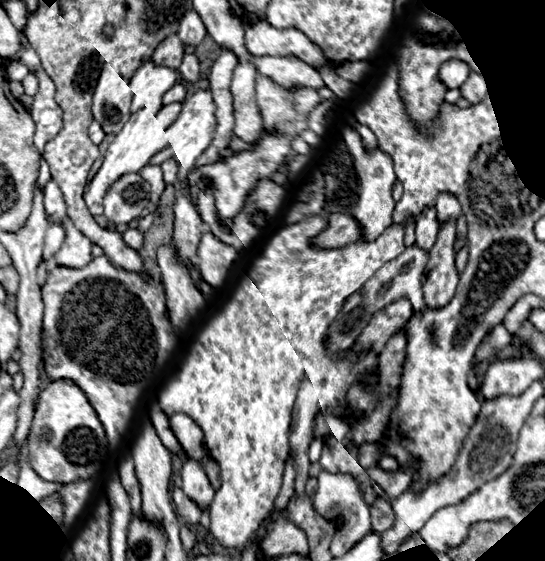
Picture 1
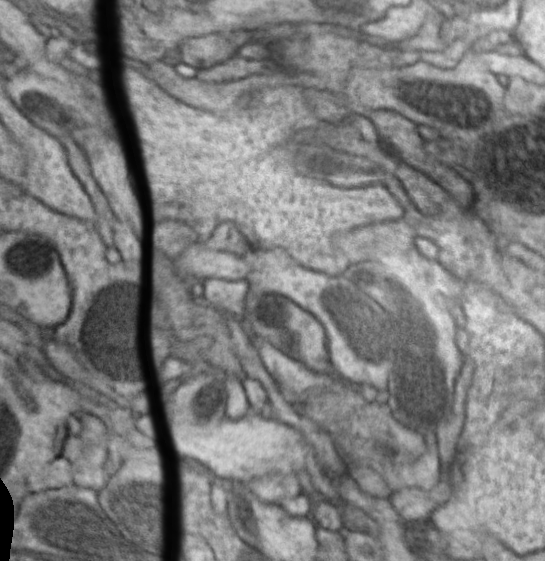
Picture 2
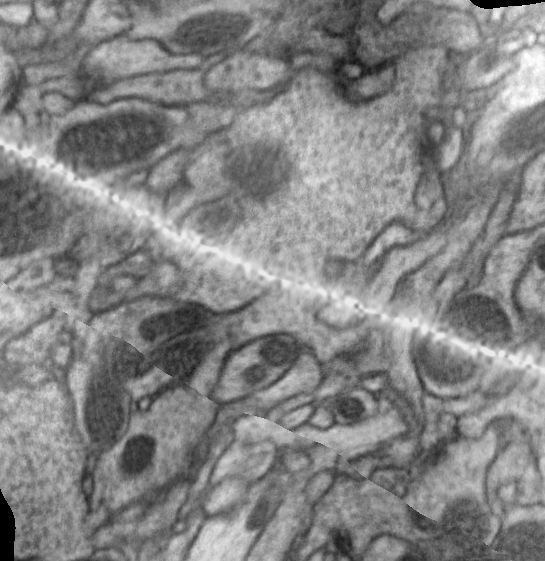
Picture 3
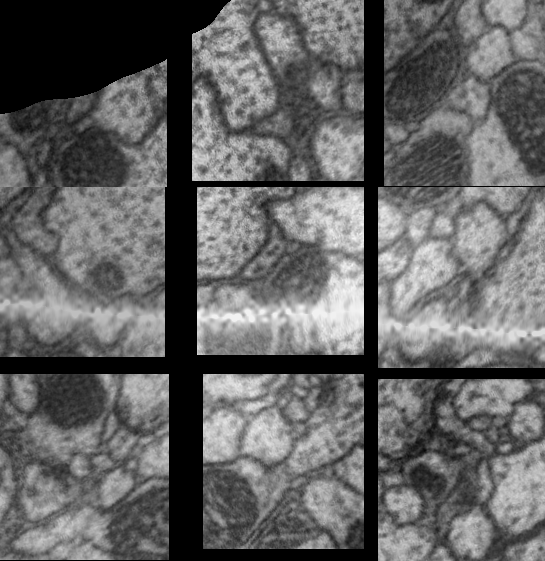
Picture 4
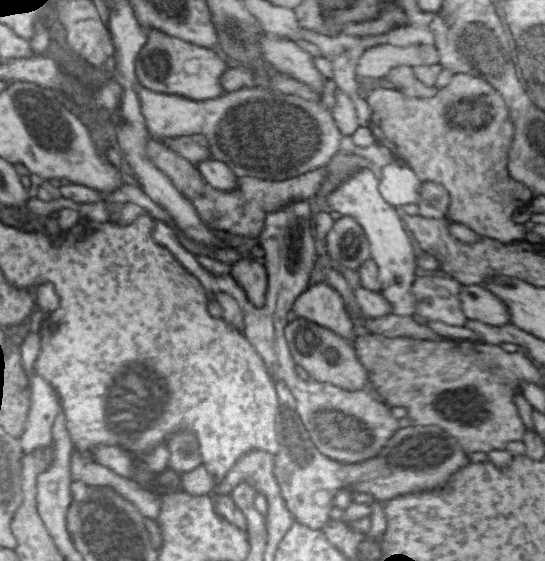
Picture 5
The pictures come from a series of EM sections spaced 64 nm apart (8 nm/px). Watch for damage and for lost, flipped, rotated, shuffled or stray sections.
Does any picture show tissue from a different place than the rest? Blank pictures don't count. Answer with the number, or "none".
4

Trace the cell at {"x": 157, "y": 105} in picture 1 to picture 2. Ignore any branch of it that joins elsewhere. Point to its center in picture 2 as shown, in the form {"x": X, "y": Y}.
{"x": 288, "y": 542}

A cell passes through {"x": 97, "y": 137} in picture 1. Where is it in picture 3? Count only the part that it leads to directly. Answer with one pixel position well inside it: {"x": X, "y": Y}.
{"x": 294, "y": 459}

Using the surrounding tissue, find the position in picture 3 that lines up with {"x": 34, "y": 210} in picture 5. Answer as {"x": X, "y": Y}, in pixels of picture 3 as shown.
{"x": 448, "y": 96}

